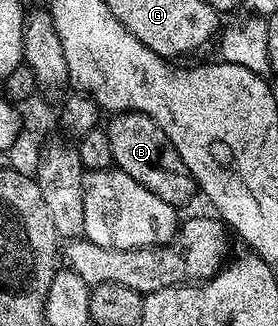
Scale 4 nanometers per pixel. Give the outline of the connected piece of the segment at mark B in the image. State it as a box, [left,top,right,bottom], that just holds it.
[106,110,197,208]

